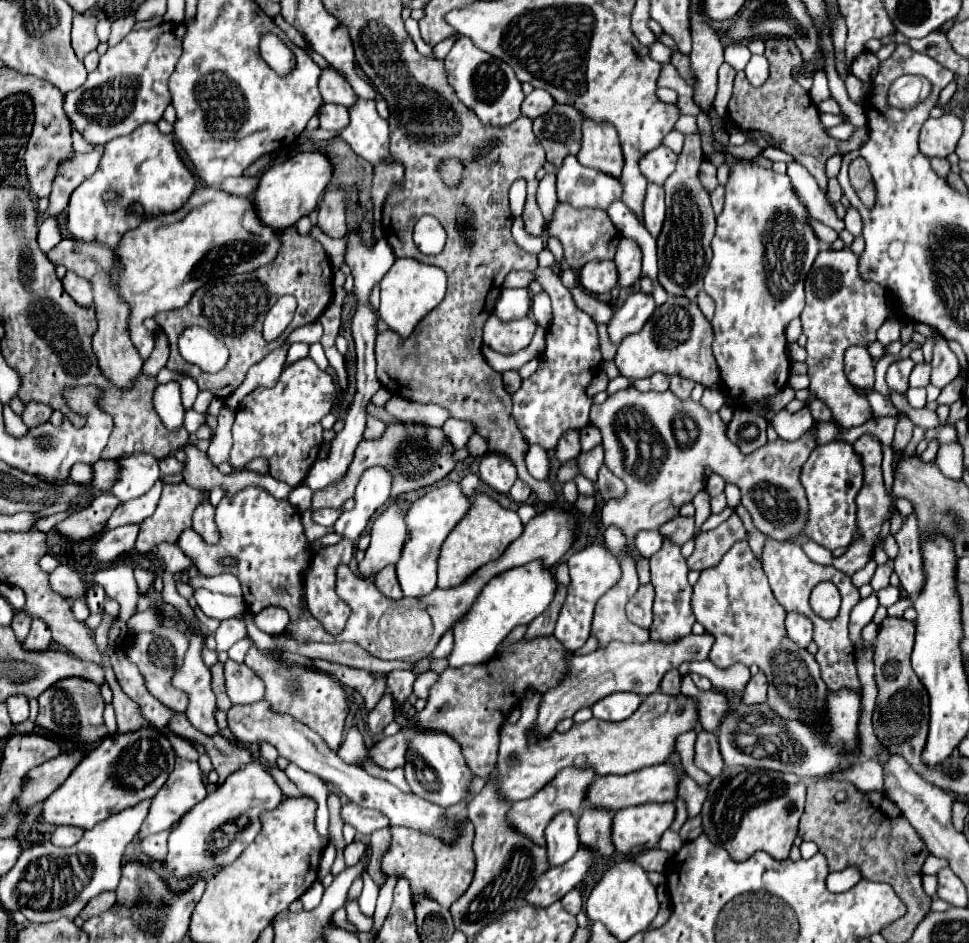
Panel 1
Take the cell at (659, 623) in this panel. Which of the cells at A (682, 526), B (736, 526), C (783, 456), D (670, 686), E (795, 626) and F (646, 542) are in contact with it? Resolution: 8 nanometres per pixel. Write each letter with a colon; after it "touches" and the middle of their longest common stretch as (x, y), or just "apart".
A: touches (671, 542)
B: touches (687, 565)
C: touches (649, 570)
D: apart
E: apart
F: touches (658, 549)

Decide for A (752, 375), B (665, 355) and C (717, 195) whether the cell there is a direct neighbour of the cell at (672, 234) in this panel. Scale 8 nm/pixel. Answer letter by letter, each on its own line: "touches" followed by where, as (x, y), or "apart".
A: touches (712, 252)
B: touches (682, 296)
C: touches (711, 205)

